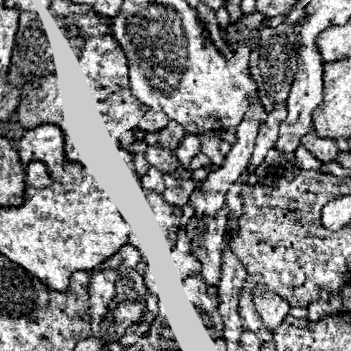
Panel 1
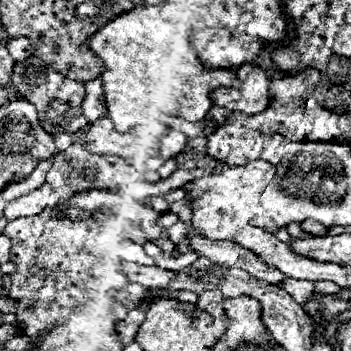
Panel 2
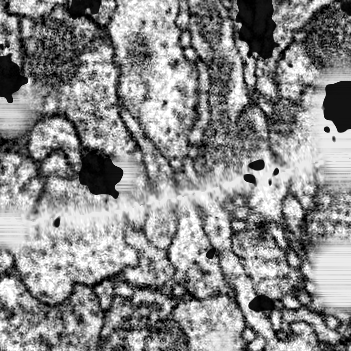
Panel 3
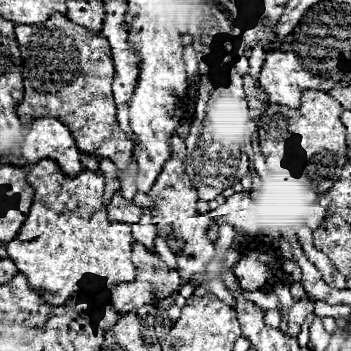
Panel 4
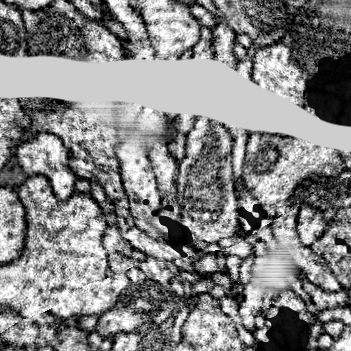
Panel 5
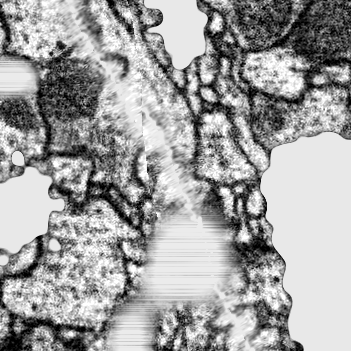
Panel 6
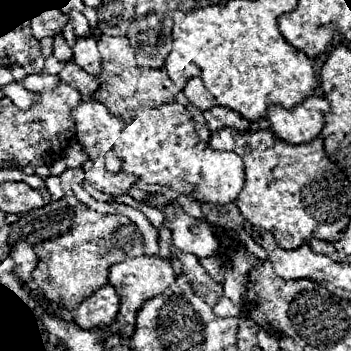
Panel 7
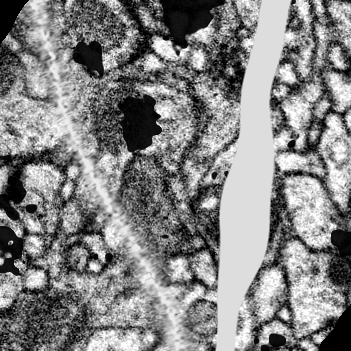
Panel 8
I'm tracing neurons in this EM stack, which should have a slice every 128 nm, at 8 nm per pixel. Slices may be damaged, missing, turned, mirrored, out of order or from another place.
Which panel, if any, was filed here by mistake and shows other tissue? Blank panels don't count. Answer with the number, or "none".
8

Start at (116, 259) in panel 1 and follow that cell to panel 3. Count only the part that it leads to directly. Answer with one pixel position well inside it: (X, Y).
(105, 292)

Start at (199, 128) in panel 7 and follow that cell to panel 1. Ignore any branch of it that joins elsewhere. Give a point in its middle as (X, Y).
(170, 137)

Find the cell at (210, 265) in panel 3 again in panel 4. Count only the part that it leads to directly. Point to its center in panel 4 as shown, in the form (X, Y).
(175, 199)

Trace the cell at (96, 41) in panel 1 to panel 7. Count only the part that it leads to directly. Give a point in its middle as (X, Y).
(296, 192)

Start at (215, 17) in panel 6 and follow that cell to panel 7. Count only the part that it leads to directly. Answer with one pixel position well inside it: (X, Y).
(206, 287)

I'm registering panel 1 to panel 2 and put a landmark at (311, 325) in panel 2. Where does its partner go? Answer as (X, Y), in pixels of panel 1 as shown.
(297, 1)

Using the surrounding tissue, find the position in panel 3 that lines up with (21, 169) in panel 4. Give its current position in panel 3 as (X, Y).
(23, 170)

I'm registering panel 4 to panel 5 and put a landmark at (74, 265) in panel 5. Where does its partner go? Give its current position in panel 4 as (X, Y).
(99, 244)

